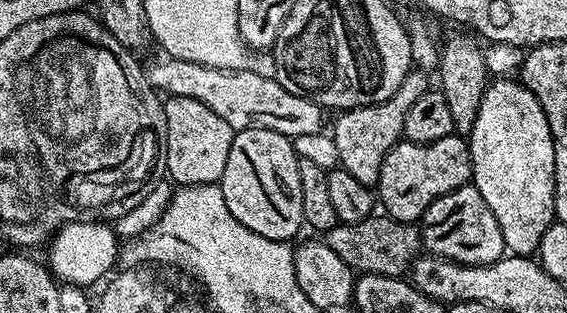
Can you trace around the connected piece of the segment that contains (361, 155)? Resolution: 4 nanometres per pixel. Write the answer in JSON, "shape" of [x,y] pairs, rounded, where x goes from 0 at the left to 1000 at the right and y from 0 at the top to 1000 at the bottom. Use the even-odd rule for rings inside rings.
{"shape":[[[725,224],[705,262],[698,300],[677,326],[663,326],[656,339],[635,339],[633,345],[612,345],[603,371],[589,396],[586,431],[593,454],[593,492],[598,527],[628,581],[647,594],[665,591],[670,569],[670,530],[677,530],[677,505],[691,466],[698,466],[711,444],[713,377],[720,351],[727,351],[728,332],[741,316],[741,300],[760,291],[760,246],[739,224]]]}

